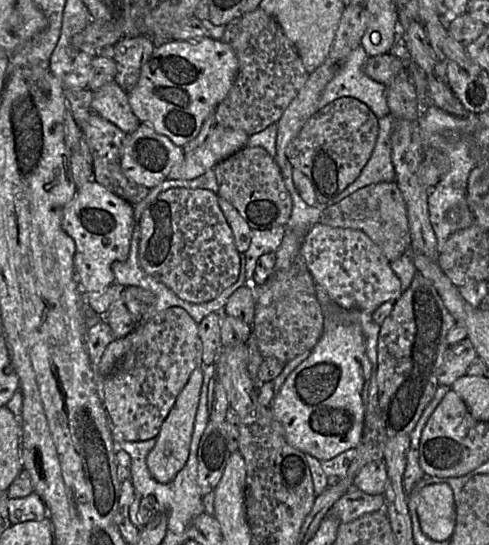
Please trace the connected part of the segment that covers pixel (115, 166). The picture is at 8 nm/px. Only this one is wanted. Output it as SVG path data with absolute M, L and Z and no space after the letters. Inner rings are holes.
M92 113L81 127L84 138L90 148L93 159L93 181L101 184L115 195L132 205L140 203L149 193L149 189L130 181L122 172L122 146L128 134L97 113Z

